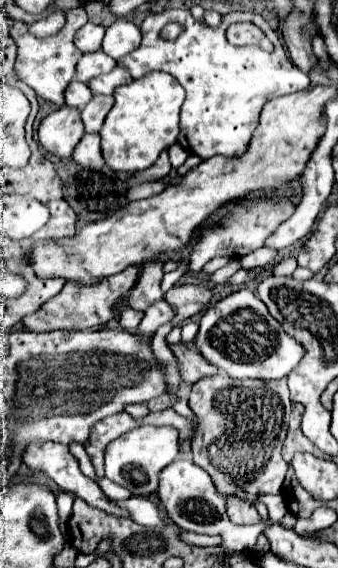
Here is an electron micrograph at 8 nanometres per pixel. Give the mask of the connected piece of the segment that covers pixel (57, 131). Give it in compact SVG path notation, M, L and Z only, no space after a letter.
M66 105L46 115L38 127L38 139L42 141L42 147L60 159L72 157L84 133L86 131L80 121L80 111Z

